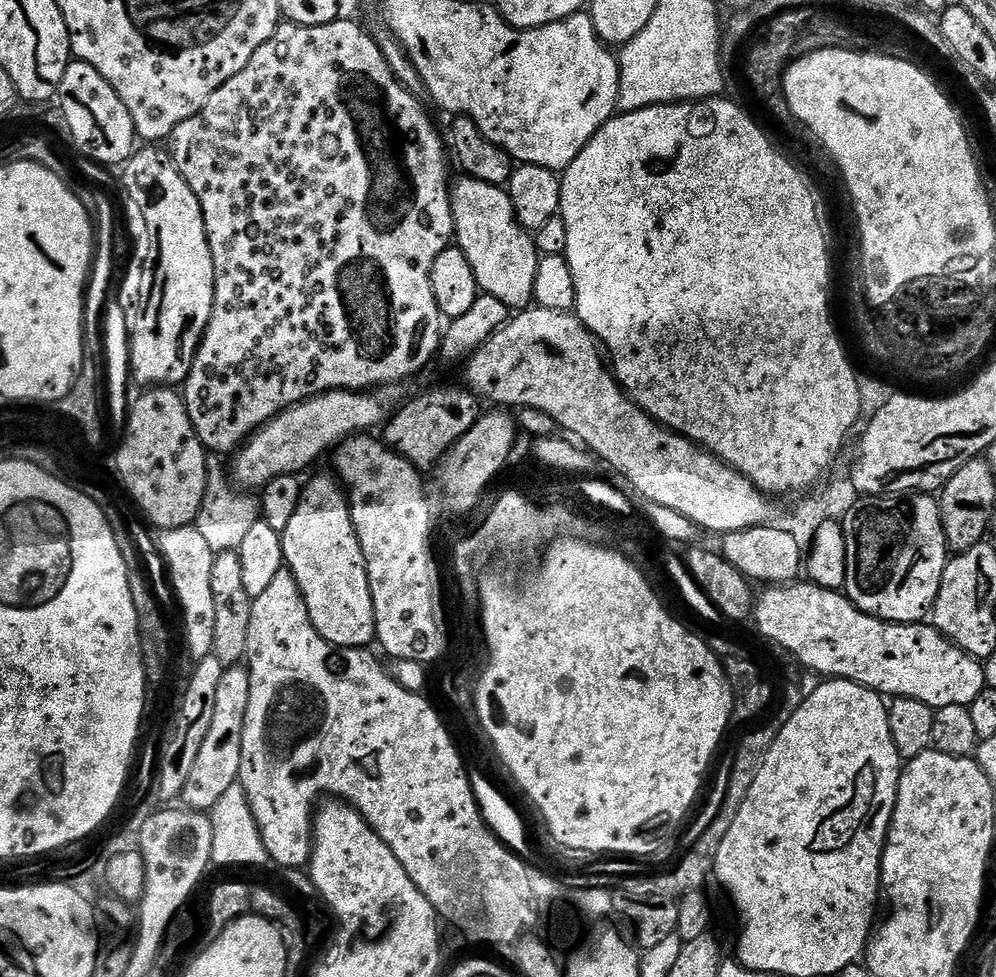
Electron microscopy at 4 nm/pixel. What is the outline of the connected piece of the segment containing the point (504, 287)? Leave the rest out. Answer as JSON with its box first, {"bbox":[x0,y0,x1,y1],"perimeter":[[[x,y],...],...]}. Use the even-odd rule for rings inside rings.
{"bbox":[450,175,540,310],"perimeter":[[[461,175],[460,181],[453,183],[450,188],[452,218],[456,227],[455,243],[466,254],[466,262],[470,262],[470,270],[474,272],[477,289],[485,296],[498,298],[510,310],[523,310],[533,303],[534,274],[538,274],[540,265],[539,252],[536,251],[535,239],[529,229],[523,228],[516,221],[512,199],[508,197],[503,187],[487,184],[473,176]]]}

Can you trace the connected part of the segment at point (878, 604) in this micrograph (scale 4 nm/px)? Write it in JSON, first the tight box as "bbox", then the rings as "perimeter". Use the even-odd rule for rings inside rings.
{"bbox":[842,494,950,624],"perimeter":[[[909,494],[903,498],[864,498],[845,514],[842,523],[846,538],[846,578],[843,595],[867,616],[877,616],[887,624],[921,623],[931,613],[932,604],[938,598],[942,574],[950,559],[937,497],[932,494]]]}

